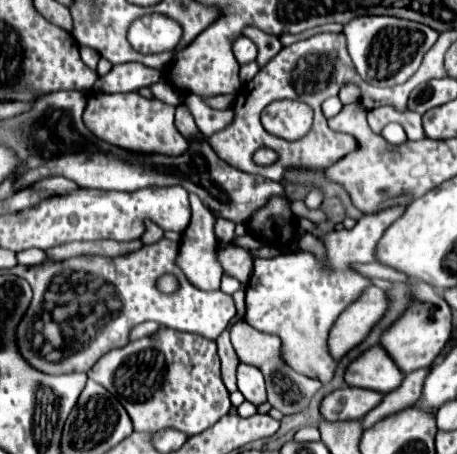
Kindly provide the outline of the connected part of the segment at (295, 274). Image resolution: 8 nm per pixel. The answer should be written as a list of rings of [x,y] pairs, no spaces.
[[[394,206],[378,214],[364,214],[352,230],[326,232],[320,242],[326,248],[326,260],[320,262],[312,252],[290,252],[276,258],[254,258],[254,272],[246,286],[246,316],[244,320],[266,334],[276,334],[282,340],[286,364],[304,376],[320,382],[330,382],[338,362],[330,356],[328,334],[338,316],[356,302],[360,294],[372,286],[372,280],[356,272],[354,264],[376,262],[376,246],[386,228],[396,222],[406,208]]]

